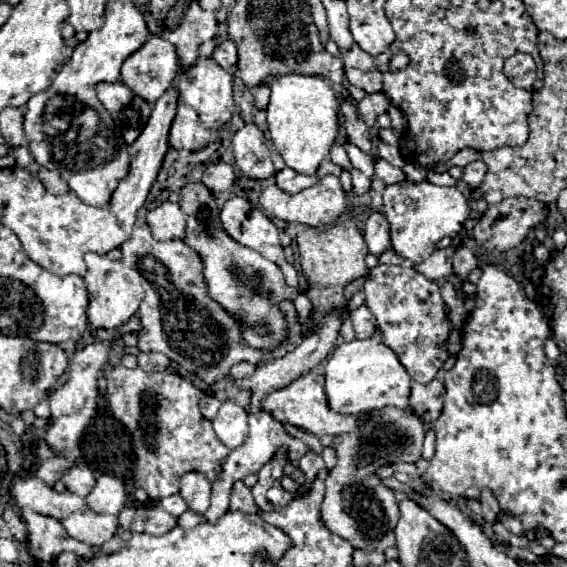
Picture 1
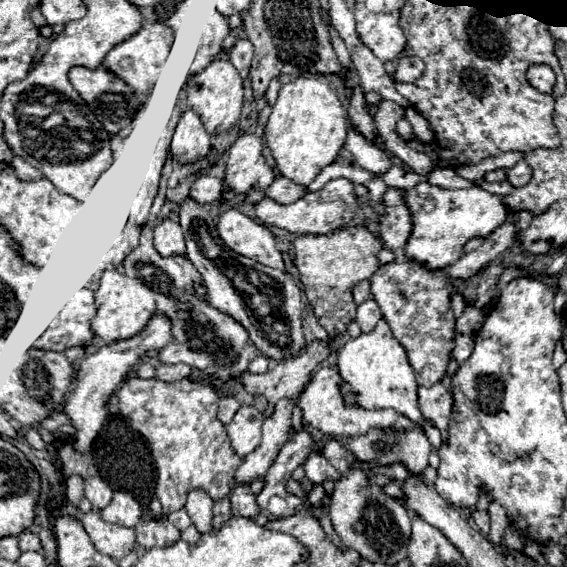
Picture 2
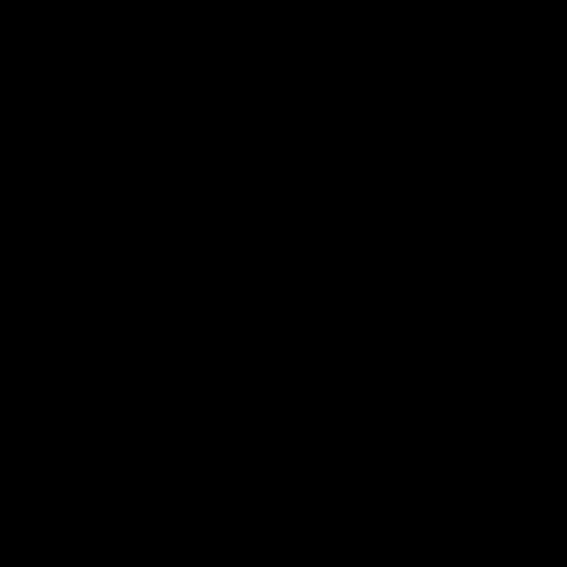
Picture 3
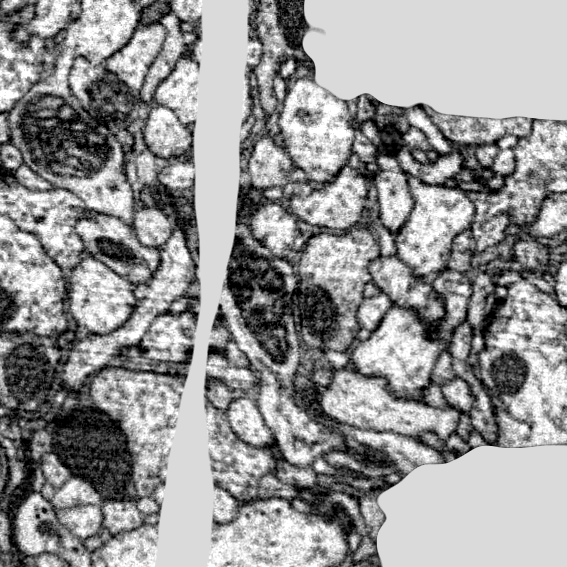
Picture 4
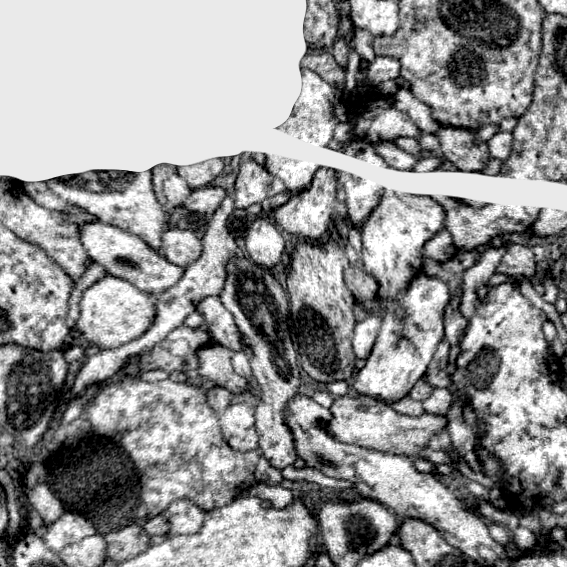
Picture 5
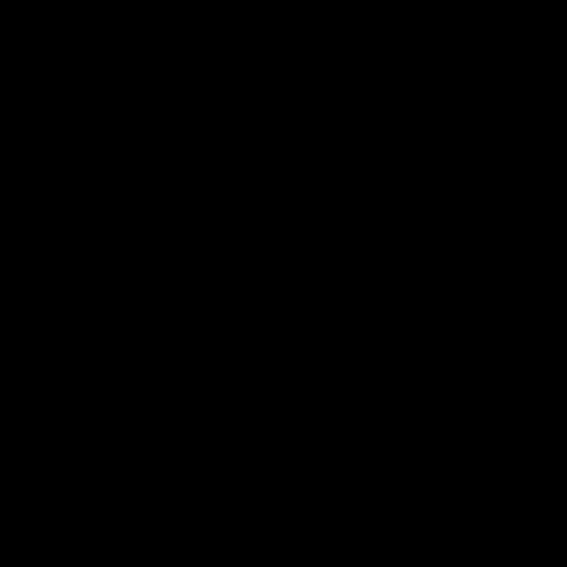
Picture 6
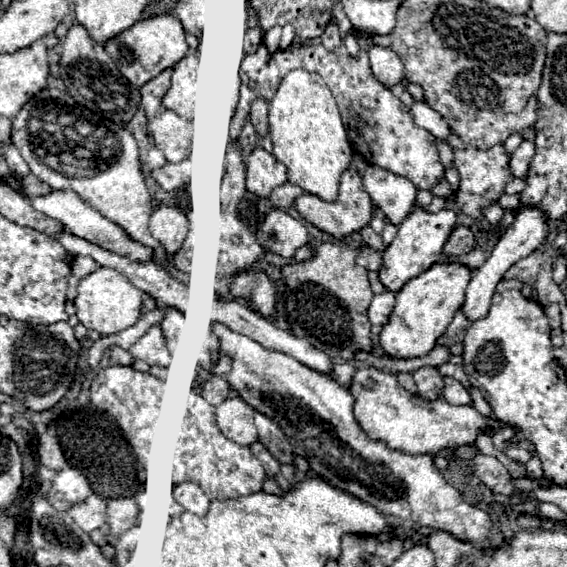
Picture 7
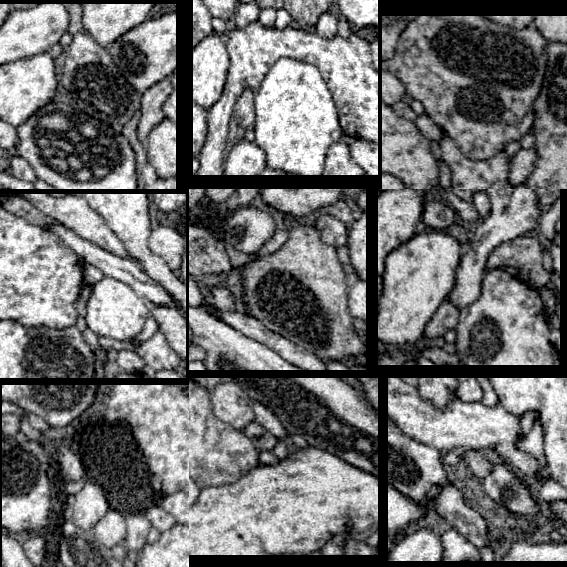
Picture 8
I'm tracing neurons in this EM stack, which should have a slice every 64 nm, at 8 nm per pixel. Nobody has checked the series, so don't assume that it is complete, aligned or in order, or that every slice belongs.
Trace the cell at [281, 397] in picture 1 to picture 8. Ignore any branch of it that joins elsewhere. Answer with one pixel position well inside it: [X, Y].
[473, 425]

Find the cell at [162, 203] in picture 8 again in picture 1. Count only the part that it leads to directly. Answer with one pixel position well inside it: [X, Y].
[218, 178]

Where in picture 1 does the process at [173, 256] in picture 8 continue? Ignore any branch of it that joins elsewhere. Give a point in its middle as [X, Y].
[168, 222]

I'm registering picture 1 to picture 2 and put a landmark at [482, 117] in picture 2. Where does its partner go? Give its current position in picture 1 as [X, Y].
[457, 110]

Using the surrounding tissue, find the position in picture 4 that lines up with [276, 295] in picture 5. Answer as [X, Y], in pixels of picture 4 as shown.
[278, 278]

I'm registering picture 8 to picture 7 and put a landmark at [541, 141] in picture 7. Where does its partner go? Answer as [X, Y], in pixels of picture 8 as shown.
[537, 154]

